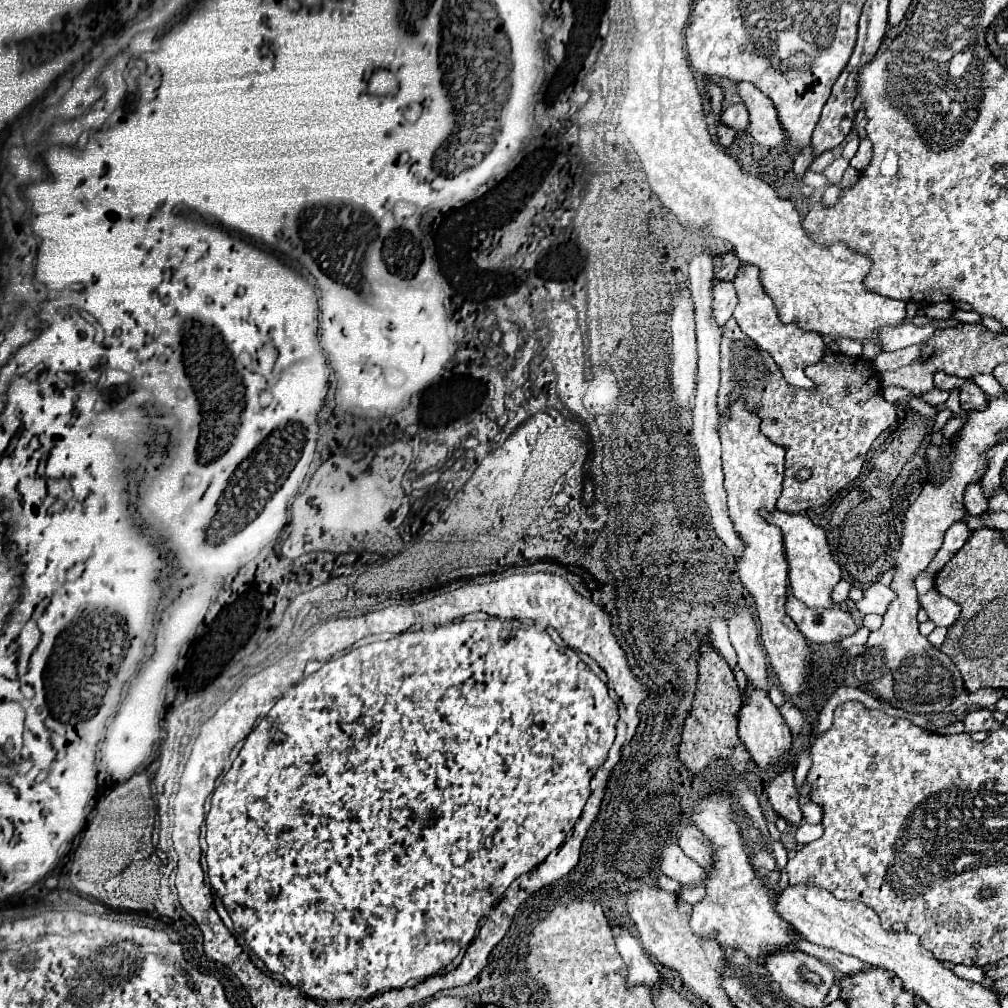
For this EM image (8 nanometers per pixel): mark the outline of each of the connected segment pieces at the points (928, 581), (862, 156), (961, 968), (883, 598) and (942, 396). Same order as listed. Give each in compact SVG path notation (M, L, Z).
M922 573L922 575L918 575L918 579L916 579L918 595L922 595L922 593L930 591L932 587L934 587L934 575L930 575L930 573Z
M860 139L860 147L858 147L858 153L856 157L852 159L852 167L856 171L864 171L868 161L870 161L870 155L872 155L872 143L868 139Z
M956 965L954 967L954 971L958 973L958 977L964 977L964 979L970 979L970 981L978 981L978 983L982 983L984 987L988 987L990 989L990 979L984 979L984 975L982 975L982 969L978 969L978 967L966 967L966 965Z
M872 583L870 587L864 589L864 597L860 601L856 601L856 609L864 615L868 613L878 613L884 615L886 611L886 603L890 603L890 599L894 599L894 591L882 583Z
M934 388L931 391L922 394L920 398L934 406L945 404L949 398L949 392Z

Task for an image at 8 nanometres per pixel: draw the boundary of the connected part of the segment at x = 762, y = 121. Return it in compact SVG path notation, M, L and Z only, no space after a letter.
M736 83L736 93L750 115L750 135L756 143L768 147L784 147L786 137L782 135L782 127L778 127L778 115L770 99L762 95L752 83Z

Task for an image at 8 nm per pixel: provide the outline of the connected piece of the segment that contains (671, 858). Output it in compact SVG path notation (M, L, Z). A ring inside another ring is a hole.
M666 843L662 847L660 871L682 885L702 885L702 879L706 879L704 869L686 857L676 843Z

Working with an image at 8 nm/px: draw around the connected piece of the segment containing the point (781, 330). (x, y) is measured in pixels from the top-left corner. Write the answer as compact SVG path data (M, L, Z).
M740 265L736 277L734 277L734 289L738 295L738 305L734 309L734 319L738 321L740 329L764 351L772 355L776 365L780 367L784 379L794 387L806 387L814 389L814 383L804 375L804 367L810 363L818 363L826 351L826 343L816 333L806 333L796 323L782 323L778 319L778 311L774 307L774 301L762 291L760 279L758 279L758 267L754 265Z

